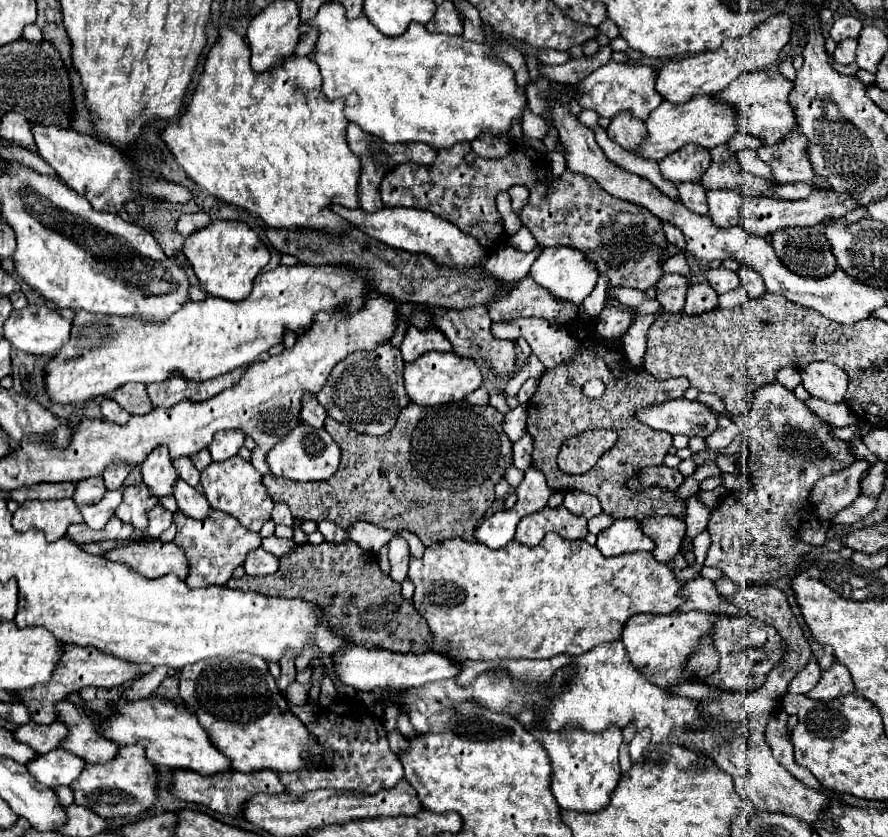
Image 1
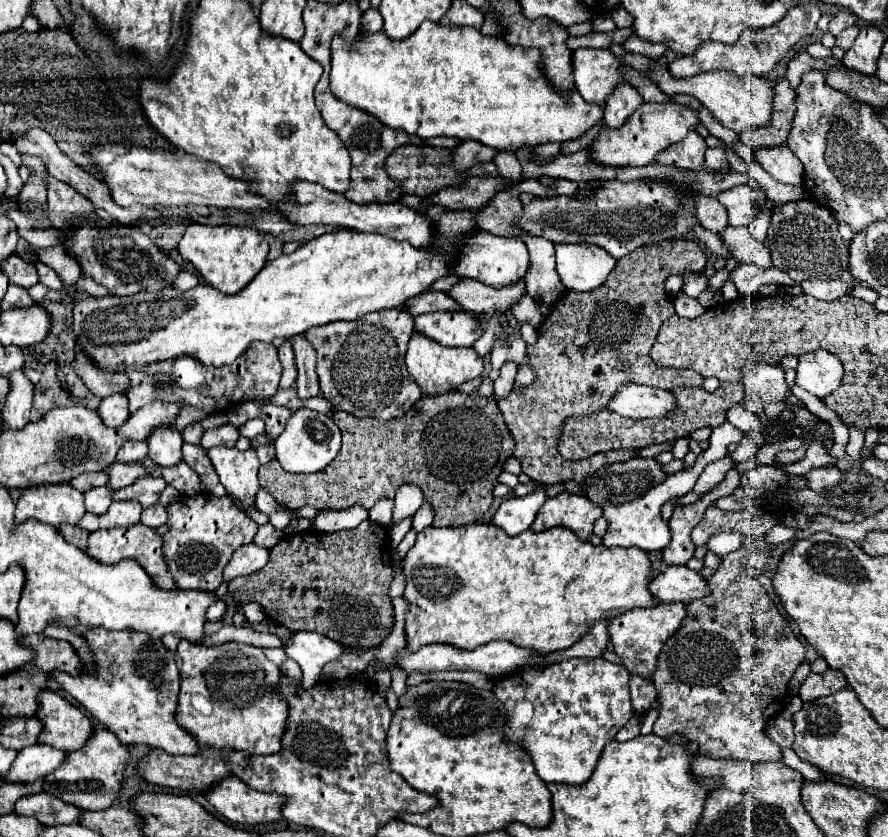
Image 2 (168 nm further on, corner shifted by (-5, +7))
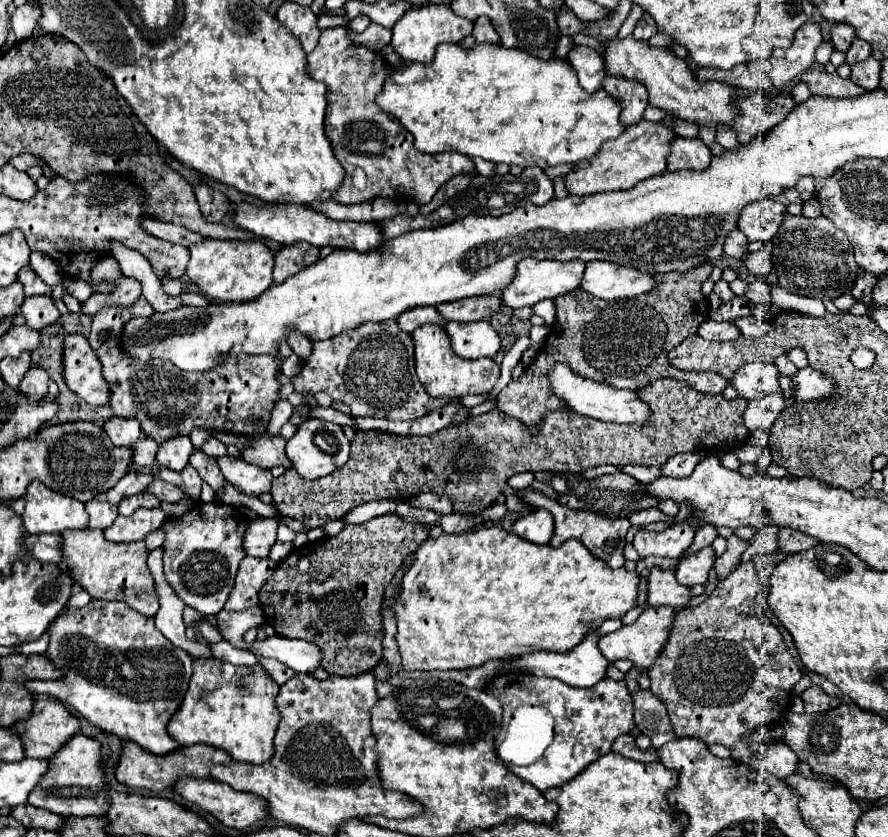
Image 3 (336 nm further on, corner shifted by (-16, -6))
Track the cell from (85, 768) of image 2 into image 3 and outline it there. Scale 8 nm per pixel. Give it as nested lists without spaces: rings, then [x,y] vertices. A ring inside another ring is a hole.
[[[76,735],[52,757],[52,769],[30,793],[28,803],[62,817],[102,817],[110,809],[106,771],[100,765],[102,745],[96,739]]]

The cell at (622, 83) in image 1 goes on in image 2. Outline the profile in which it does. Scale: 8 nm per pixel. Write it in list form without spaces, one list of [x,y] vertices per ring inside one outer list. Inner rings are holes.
[[[577,48],[571,56],[575,86],[587,102],[599,106],[605,104],[605,98],[613,88],[623,82],[619,66],[623,64],[607,48]]]

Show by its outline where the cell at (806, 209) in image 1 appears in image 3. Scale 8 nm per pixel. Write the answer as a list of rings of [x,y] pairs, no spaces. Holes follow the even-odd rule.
[[[760,249],[756,253],[750,253],[746,259],[746,267],[756,273],[758,277],[764,277],[766,273],[772,271],[772,255],[770,249]]]

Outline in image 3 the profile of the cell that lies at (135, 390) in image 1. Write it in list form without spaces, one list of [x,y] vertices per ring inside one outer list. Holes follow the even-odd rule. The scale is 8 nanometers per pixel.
[[[66,335],[64,339],[64,379],[86,403],[110,403],[112,391],[102,375],[102,363],[82,335]]]

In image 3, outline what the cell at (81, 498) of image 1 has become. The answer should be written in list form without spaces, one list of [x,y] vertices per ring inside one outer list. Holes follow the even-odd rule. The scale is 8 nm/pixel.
[[[158,477],[148,485],[146,491],[152,493],[152,495],[156,495],[160,501],[168,501],[168,503],[174,503],[174,501],[178,501],[178,499],[184,497],[184,493],[176,485],[170,485],[170,483],[166,483],[166,481],[158,479]]]

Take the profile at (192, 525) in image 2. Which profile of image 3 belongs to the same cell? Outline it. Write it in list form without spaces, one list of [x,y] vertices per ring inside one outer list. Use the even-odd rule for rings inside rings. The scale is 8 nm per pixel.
[[[196,503],[186,515],[166,519],[164,575],[176,595],[200,615],[220,613],[234,587],[240,561],[246,557],[244,537],[248,521],[236,507],[224,503]]]

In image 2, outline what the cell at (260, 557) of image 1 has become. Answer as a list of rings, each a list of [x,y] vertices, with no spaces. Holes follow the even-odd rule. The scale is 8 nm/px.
[[[245,544],[237,548],[237,552],[231,556],[229,564],[223,572],[223,582],[231,582],[237,576],[249,576],[257,570],[261,570],[269,560],[269,550],[261,548],[257,544]]]

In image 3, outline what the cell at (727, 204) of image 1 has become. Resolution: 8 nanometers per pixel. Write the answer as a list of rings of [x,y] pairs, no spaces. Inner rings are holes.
[[[760,199],[746,205],[738,219],[738,229],[748,237],[748,241],[770,241],[786,213],[786,205],[774,199]]]

